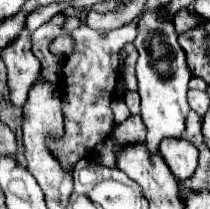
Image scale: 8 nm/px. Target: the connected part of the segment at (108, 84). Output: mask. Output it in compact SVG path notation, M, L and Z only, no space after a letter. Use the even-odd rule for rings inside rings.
M135 18L131 24L125 24L117 30L111 30L109 34L101 34L87 24L81 24L77 30L73 30L75 48L73 54L63 62L61 78L59 78L59 92L63 100L63 136L61 138L47 138L47 146L51 154L67 168L73 170L77 160L87 158L91 150L99 142L103 142L115 128L113 112L109 108L113 100L113 92L119 80L119 62L121 62L121 50L125 44L133 42L137 36L137 22ZM85 36L99 36L99 38L85 38Z

